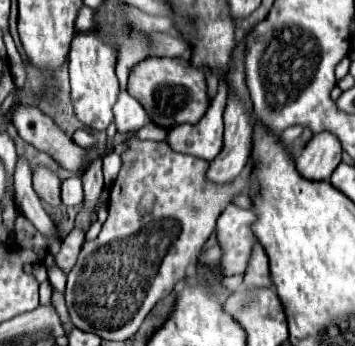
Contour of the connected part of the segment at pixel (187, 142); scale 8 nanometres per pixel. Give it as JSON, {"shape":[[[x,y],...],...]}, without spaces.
{"shape":[[[220,77],[218,93],[210,103],[210,109],[196,125],[176,125],[168,131],[168,145],[174,151],[196,155],[200,159],[212,161],[222,149],[222,111],[226,105],[226,81]]]}

